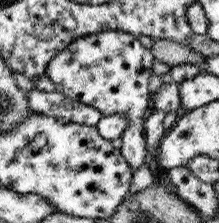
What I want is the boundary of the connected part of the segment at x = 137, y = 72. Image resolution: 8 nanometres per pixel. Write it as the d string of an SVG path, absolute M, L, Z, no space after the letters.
M117 30L84 36L70 43L48 63L46 75L55 84L55 91L73 101L98 109L103 116L125 114L128 126L120 135L121 153L135 171L145 161L147 142L144 121L151 113L149 78L153 75L154 55L130 34Z

